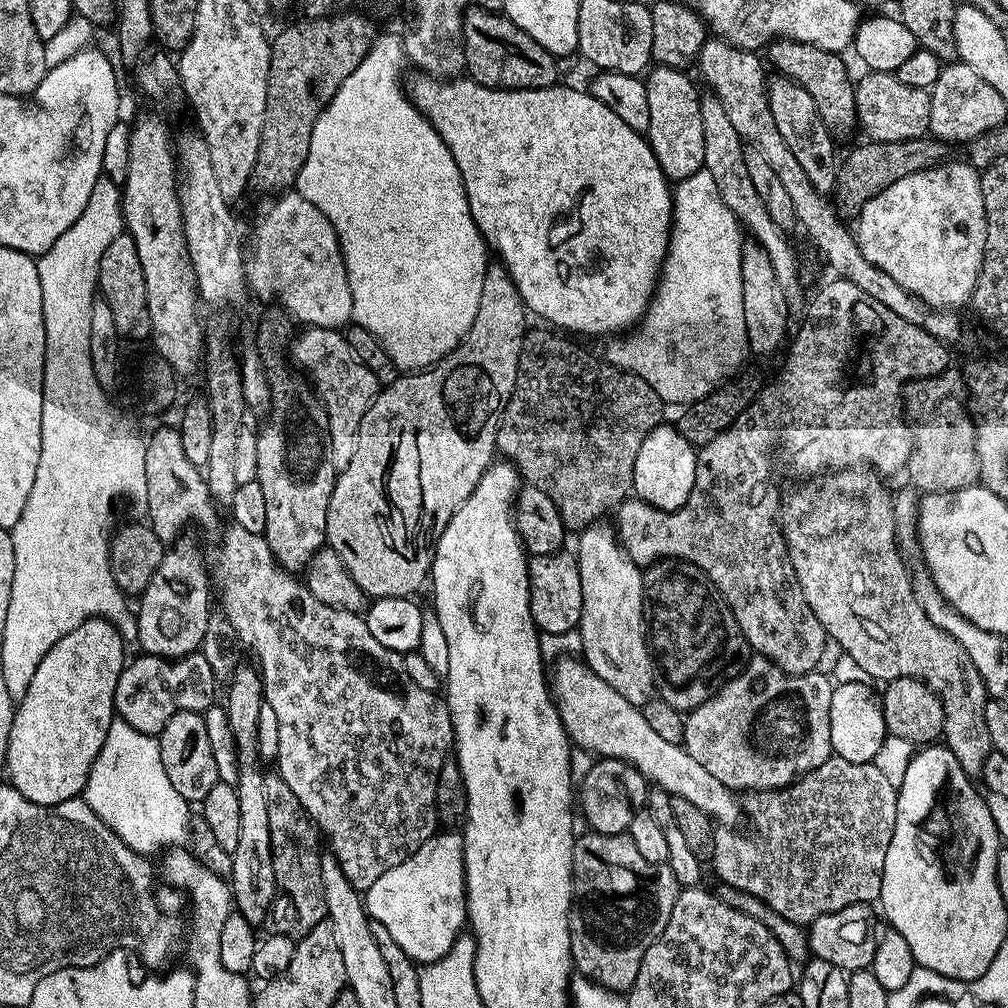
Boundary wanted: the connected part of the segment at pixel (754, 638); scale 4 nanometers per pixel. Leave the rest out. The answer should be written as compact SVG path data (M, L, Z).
M832 278L832 281L825 288L817 290L816 297L813 300L811 297L802 318L804 318L804 325L797 332L795 329L794 335L786 348L788 357L785 358L784 365L781 366L780 373L776 376L776 381L773 384L765 383L761 387L756 400L738 414L731 427L722 430L712 441L697 451L694 490L690 490L690 498L686 502L686 506L682 506L673 512L663 512L654 506L650 506L644 500L629 498L623 500L620 507L615 509L614 512L614 517L616 516L616 520L614 519L616 535L621 546L626 550L626 554L635 564L647 566L656 560L667 559L685 560L691 564L697 564L708 575L708 581L713 584L716 591L723 596L729 608L731 608L734 618L742 630L744 639L748 641L749 649L755 655L767 656L770 662L774 662L774 666L778 666L784 672L789 672L795 676L815 672L821 667L820 659L824 656L826 633L822 622L818 622L818 618L814 618L814 610L810 610L806 598L802 598L802 586L798 586L796 571L790 562L788 543L784 541L784 529L778 519L782 507L782 496L781 493L776 493L776 480L772 477L776 472L776 463L779 460L792 460L793 470L798 475L804 476L803 478L816 478L829 470L841 470L857 466L867 466L871 471L884 478L889 478L888 476L894 475L895 472L903 473L907 469L910 450L912 449L912 430L904 415L904 402L902 399L904 386L909 380L922 380L926 376L937 376L950 364L950 360L948 360L948 353L950 352L943 340L936 340L924 328L911 325L910 322L898 317L897 314L887 309L881 302L875 301L869 294L866 294L865 290L860 290L858 286L854 286L854 282Z

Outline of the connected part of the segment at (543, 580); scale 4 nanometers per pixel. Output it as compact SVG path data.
M561 550L552 552L549 556L531 557L528 562L528 589L532 620L545 637L564 636L571 628L572 631L579 629L582 618L582 578L579 563L571 551Z

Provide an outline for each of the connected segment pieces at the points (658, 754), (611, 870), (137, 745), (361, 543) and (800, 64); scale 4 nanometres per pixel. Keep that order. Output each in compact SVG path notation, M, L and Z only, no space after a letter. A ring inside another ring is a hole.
M566 656L559 660L553 672L552 669L550 672L550 691L553 700L556 701L560 721L567 730L569 741L575 747L603 759L622 760L632 764L651 785L666 790L672 797L686 798L721 827L735 827L739 818L741 820L742 806L733 789L723 786L714 774L707 773L680 744L663 741L651 729L643 711L637 705L627 702L626 698L623 698L622 694L619 694L612 686L606 685L606 682L598 678L592 668L581 659Z
M591 830L585 831L585 836L577 835L572 842L572 905L568 911L568 925L570 926L570 950L575 971L579 975L602 986L608 992L626 994L634 986L634 978L638 978L638 966L642 966L642 958L646 950L660 937L662 930L666 930L666 922L670 922L670 910L674 910L674 902L680 893L681 884L674 878L674 874L667 864L646 862L641 852L634 847L634 842L626 834L598 834Z
M113 719L104 751L92 763L82 798L109 830L135 852L159 853L189 839L190 804L170 786L170 778L166 778L159 739L134 730L134 726L122 719Z
M499 262L489 263L484 272L482 298L478 298L478 314L474 314L474 322L468 333L460 340L460 345L453 352L437 360L433 367L417 370L411 374L397 375L393 384L385 384L377 391L376 399L366 410L360 428L356 431L356 444L352 447L350 462L339 469L336 484L332 486L332 492L328 495L326 534L324 535L327 547L332 548L334 554L338 554L338 558L342 558L344 569L364 591L365 597L398 598L403 596L408 598L416 594L412 592L418 591L423 584L425 587L432 570L432 557L436 554L437 538L449 524L449 516L456 513L462 502L466 502L466 498L470 496L485 470L494 463L494 457L497 455L496 431L500 425L500 416L504 413L504 407L512 399L514 382L518 374L518 358L526 331L524 316L526 317L524 303L509 272Z
M777 39L767 45L767 63L777 69L781 76L798 82L814 98L818 106L818 114L826 122L826 126L836 134L848 132L857 127L856 123L856 86L853 77L848 77L848 68L844 65L844 56L835 52L827 52L813 44L803 44L797 40Z

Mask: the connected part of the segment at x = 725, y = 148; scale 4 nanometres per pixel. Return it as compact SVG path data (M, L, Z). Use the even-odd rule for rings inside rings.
M708 94L700 101L702 106L702 138L706 138L706 154L704 155L703 171L714 177L714 183L718 186L718 194L722 194L722 202L733 214L736 220L742 225L743 231L748 232L753 241L762 246L766 258L774 265L774 278L778 278L778 286L786 295L789 311L801 313L806 306L804 290L800 282L800 264L796 261L796 252L792 244L787 240L785 229L780 228L770 218L766 211L766 202L758 198L758 190L754 190L754 178L746 171L746 158L744 157L745 143L740 139L738 130L734 130L730 118L726 118L726 110L717 102L715 96Z

